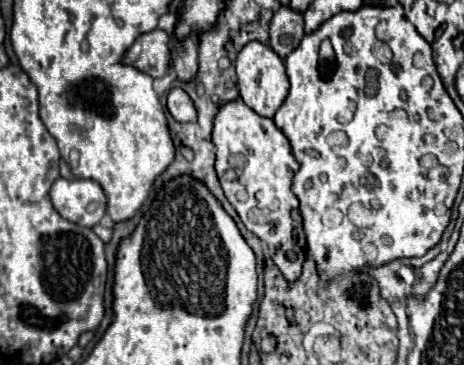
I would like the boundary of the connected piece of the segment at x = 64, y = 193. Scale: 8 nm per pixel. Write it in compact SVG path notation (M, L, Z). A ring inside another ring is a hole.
M64 180L52 184L50 198L62 218L80 226L96 226L106 216L106 194L94 180Z

